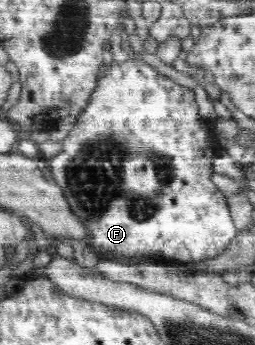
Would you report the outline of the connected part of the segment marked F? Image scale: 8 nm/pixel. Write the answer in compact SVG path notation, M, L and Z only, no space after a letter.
M137 57L128 59L117 64L112 61L112 65L106 70L102 65L98 73L98 81L94 87L92 95L86 108L78 115L76 123L63 139L63 150L57 155L48 159L48 165L54 176L54 181L62 188L64 197L78 219L85 223L89 229L89 236L86 239L98 253L110 255L110 257L152 257L161 255L166 260L175 259L182 263L199 262L218 257L228 247L230 241L238 235L239 231L234 226L232 215L228 209L227 196L220 192L218 187L212 183L211 177L212 159L216 159L220 153L225 151L220 144L220 138L215 134L211 122L202 119L199 115L199 107L194 100L193 90L188 90L184 86L176 84L172 79L162 76L160 72L154 70Z

